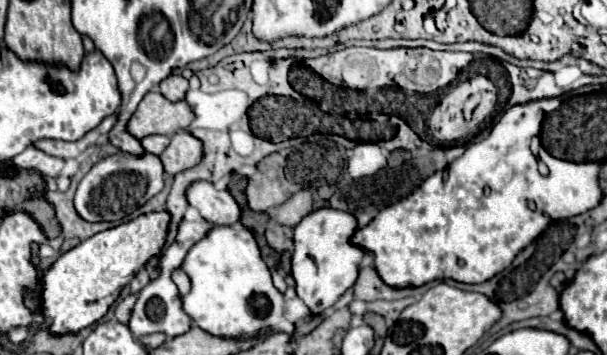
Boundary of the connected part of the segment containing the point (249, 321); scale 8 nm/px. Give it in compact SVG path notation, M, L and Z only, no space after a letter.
M214 225L202 241L192 245L180 269L186 271L192 281L192 291L184 297L184 311L200 329L220 337L294 333L294 323L284 317L282 293L274 287L270 269L250 229Z

